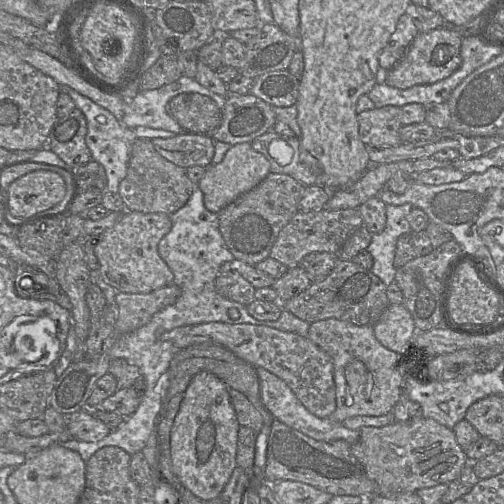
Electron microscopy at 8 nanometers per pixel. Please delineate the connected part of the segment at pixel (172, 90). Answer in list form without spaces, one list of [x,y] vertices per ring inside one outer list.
[[[182,76],[160,88],[140,91],[128,101],[122,123],[130,129],[144,126],[171,131],[176,135],[189,133],[167,113],[168,102],[186,92],[196,92],[211,97],[211,92],[194,78]]]

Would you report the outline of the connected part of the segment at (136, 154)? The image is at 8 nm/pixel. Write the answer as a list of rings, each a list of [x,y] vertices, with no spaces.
[[[137,138],[130,147],[127,173],[119,184],[118,194],[125,204],[126,211],[165,213],[171,215],[187,203],[196,186],[188,178],[185,168],[166,160],[155,150],[151,139]]]

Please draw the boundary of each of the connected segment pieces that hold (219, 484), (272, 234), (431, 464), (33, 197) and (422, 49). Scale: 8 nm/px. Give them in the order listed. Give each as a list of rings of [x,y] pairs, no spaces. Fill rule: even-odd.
[[[210,372],[197,373],[183,394],[170,432],[169,475],[174,483],[182,484],[199,499],[217,498],[237,466],[239,427],[229,387]]]
[[[271,172],[255,188],[218,213],[220,233],[235,259],[255,265],[269,257],[279,232],[299,212],[298,205],[305,188],[289,175]]]
[[[426,417],[383,427],[362,427],[351,451],[376,484],[378,494],[385,497],[449,484],[460,477],[462,468],[470,461],[457,443],[453,429]]]
[[[47,170],[30,172],[7,188],[10,220],[33,217],[56,206],[66,192],[64,179]]]
[[[449,25],[418,33],[401,60],[387,73],[385,83],[406,89],[419,84],[433,84],[449,77],[461,65],[460,49],[463,37]]]

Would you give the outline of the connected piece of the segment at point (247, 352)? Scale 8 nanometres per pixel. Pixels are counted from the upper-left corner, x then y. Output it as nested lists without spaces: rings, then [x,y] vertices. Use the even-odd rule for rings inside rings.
[[[207,322],[174,328],[163,333],[161,340],[170,341],[176,349],[201,343],[221,345],[254,367],[262,367],[285,381],[313,415],[328,418],[335,411],[336,392],[332,359],[307,337],[263,325]]]

